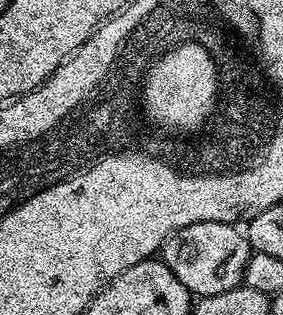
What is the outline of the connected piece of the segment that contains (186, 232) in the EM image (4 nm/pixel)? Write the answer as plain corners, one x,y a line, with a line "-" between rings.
193,222
193,226
177,230
164,242
161,259
173,274
177,274
181,286
189,289
192,297
198,298
238,288
243,283
245,266
252,251
246,235
234,224

